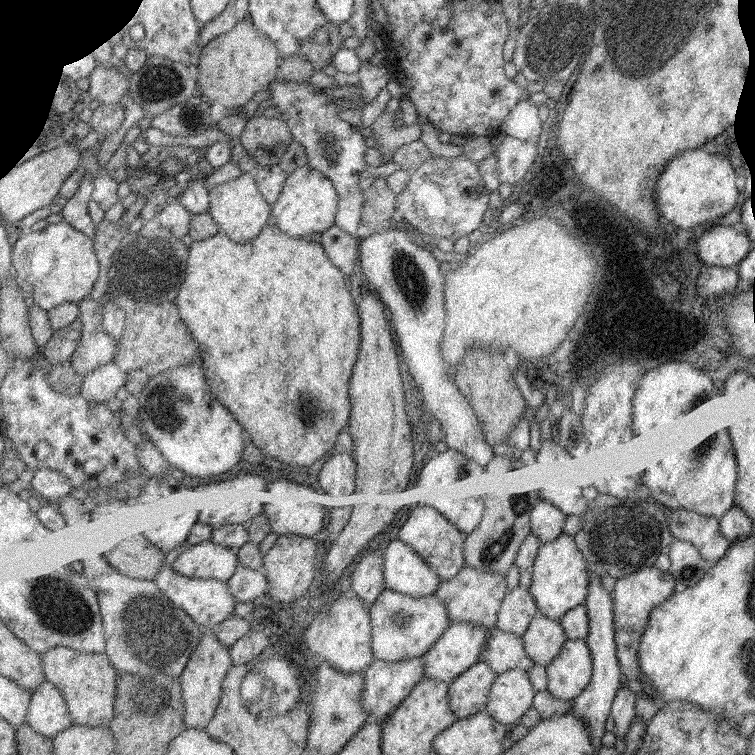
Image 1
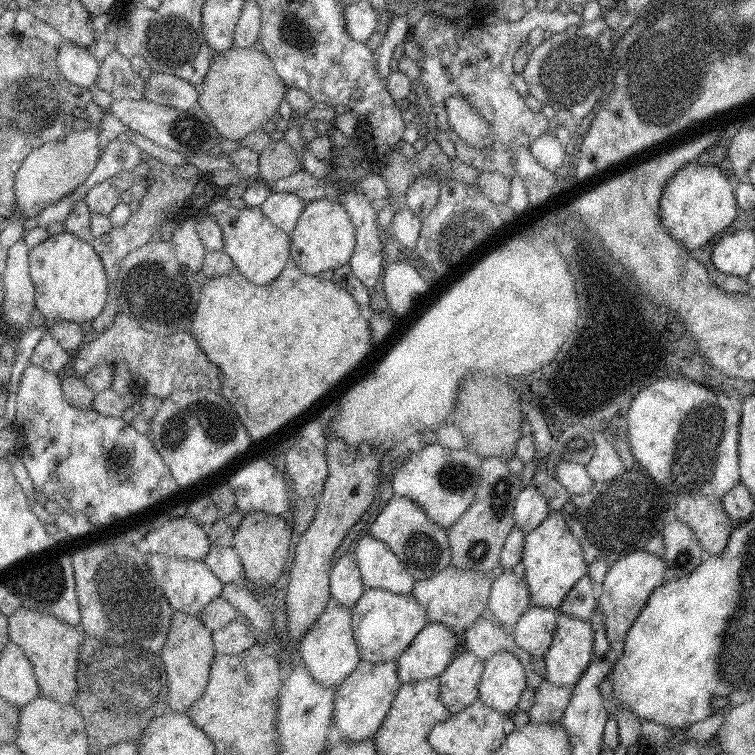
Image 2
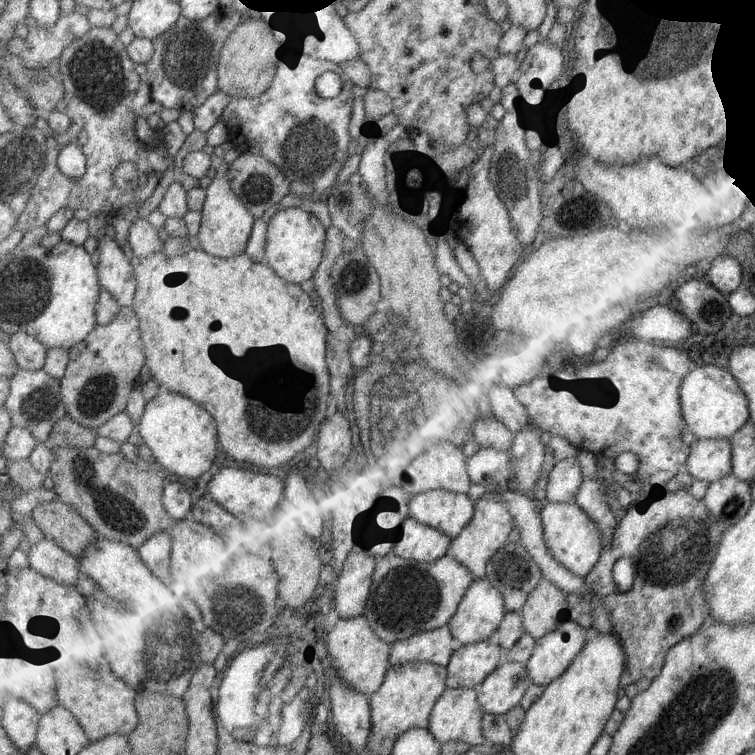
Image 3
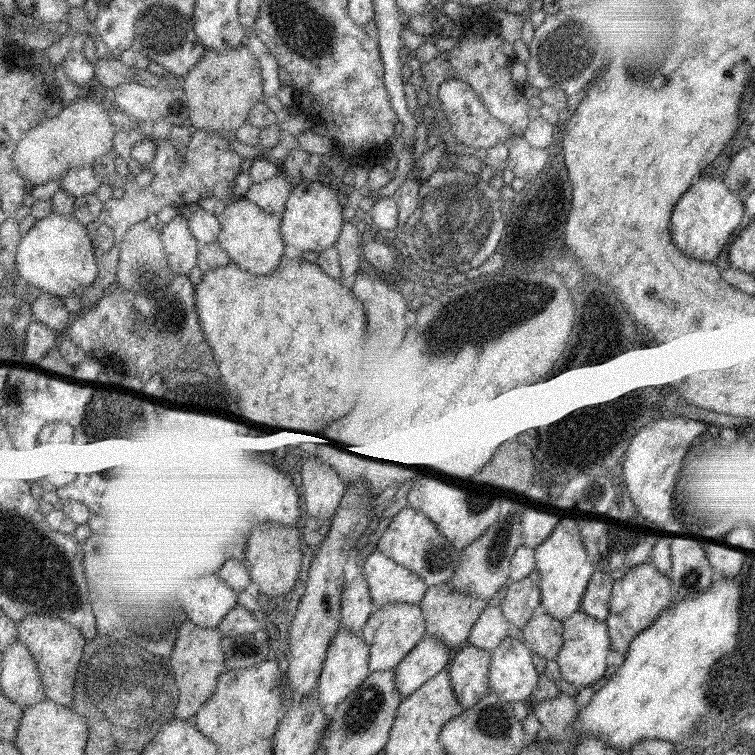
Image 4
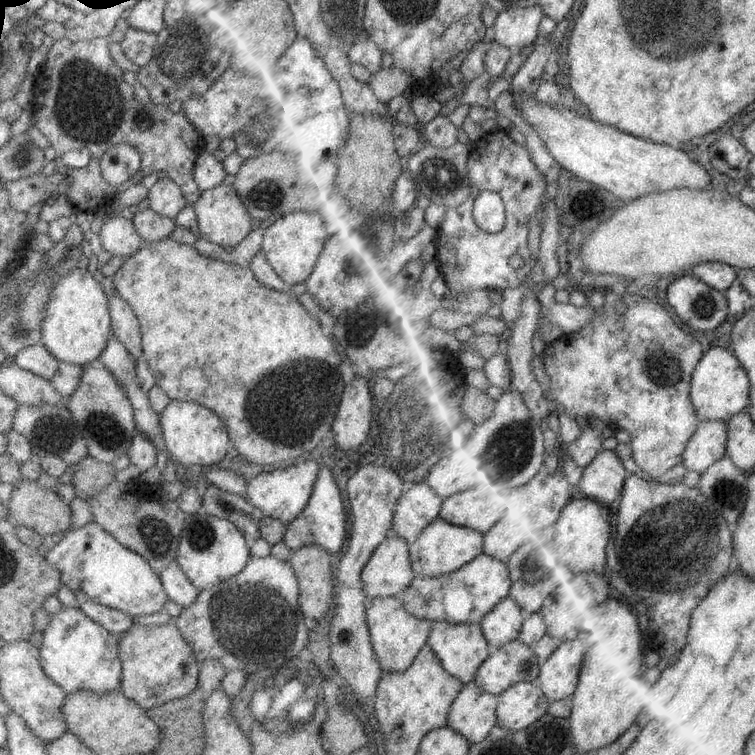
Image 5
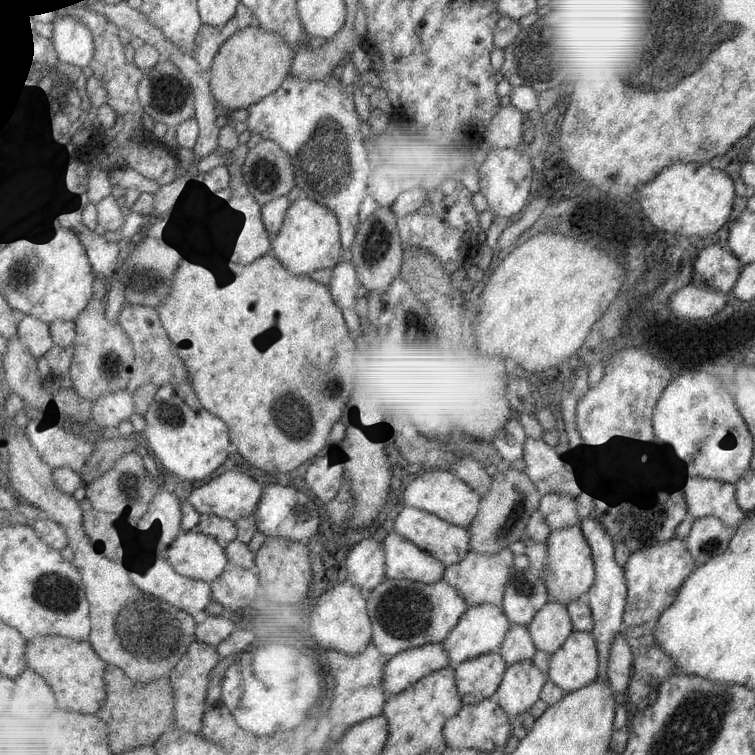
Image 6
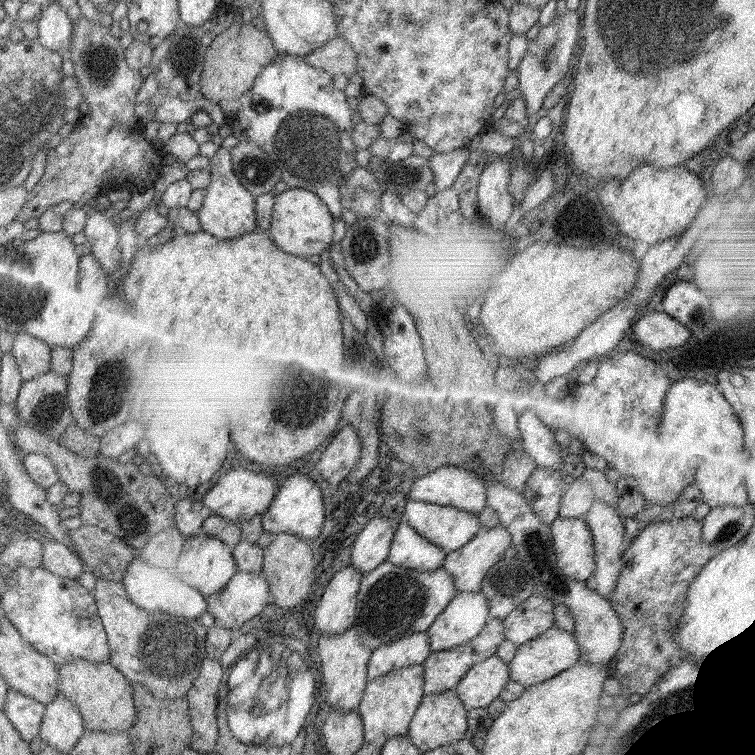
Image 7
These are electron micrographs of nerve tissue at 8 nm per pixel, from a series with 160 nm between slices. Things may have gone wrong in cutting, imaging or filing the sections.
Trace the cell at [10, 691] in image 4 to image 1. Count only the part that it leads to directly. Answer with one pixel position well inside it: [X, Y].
[49, 714]

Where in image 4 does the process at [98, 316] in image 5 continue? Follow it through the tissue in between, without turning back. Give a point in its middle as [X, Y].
[55, 256]

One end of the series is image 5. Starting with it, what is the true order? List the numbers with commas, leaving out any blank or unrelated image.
5, 3, 7, 6, 1, 2, 4

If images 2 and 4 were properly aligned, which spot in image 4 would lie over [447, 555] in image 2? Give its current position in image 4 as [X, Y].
[461, 558]

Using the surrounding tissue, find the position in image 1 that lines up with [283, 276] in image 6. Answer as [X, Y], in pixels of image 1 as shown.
[278, 244]

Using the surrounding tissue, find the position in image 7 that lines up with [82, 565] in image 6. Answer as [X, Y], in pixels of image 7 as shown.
[93, 582]

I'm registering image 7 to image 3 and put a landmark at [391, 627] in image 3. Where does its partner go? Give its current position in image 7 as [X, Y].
[382, 627]

